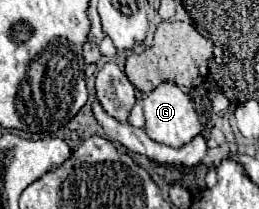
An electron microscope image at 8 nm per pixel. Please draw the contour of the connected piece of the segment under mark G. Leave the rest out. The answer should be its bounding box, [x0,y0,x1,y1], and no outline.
[143,82,203,148]

